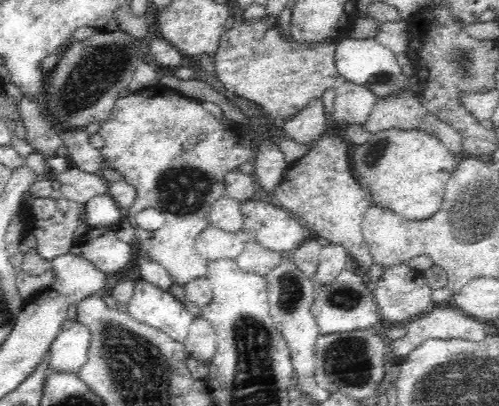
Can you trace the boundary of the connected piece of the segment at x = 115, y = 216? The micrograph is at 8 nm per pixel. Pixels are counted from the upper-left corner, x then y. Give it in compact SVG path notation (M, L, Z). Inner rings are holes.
M97 195L93 199L89 199L85 203L85 217L87 217L87 225L91 229L99 229L99 227L113 227L113 225L121 225L125 221L125 213L117 207L117 203L113 201L113 197L109 195Z

